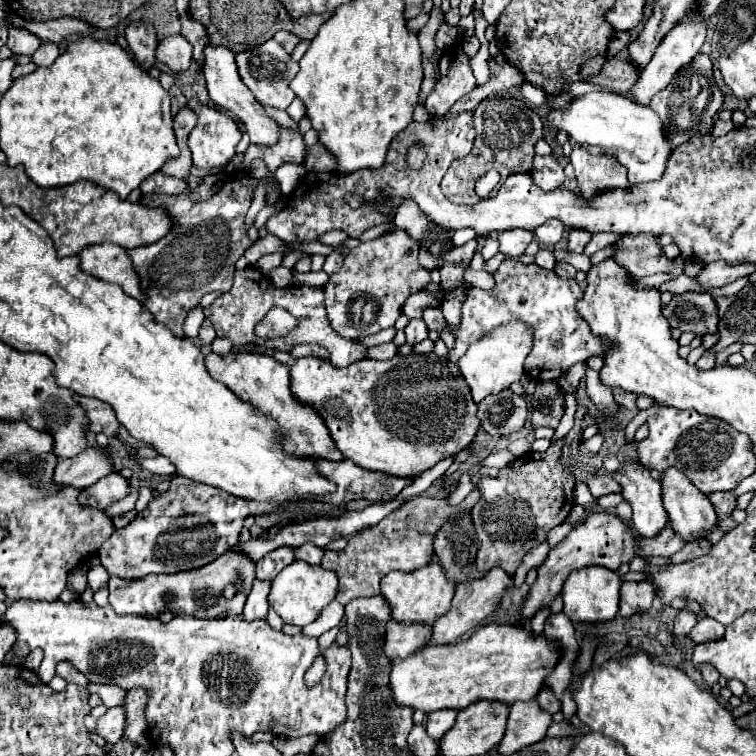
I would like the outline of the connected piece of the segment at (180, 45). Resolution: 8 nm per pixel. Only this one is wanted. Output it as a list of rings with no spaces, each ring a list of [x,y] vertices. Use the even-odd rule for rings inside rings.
[[[183,35],[165,37],[157,47],[157,61],[167,65],[173,73],[183,73],[191,65],[191,45]]]

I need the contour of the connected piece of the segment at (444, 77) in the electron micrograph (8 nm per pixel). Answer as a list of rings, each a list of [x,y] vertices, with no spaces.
[[[449,47],[443,51],[439,59],[439,73],[441,77],[425,101],[429,117],[445,117],[461,97],[477,87],[473,71],[469,69],[469,57],[461,47]]]

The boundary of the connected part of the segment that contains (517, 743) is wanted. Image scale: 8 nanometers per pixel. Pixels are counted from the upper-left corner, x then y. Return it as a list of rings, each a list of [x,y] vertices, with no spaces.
[[[537,701],[513,703],[513,713],[509,711],[505,735],[497,747],[501,755],[509,755],[527,745],[541,741],[551,725],[551,713],[537,707]]]

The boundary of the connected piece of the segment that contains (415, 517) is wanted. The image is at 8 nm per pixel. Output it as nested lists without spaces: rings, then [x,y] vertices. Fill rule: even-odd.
[[[481,474],[472,476],[474,490],[457,506],[451,506],[446,499],[427,499],[427,497],[413,497],[405,501],[399,509],[395,509],[391,515],[387,515],[377,525],[357,533],[351,537],[351,545],[347,545],[343,551],[325,551],[323,555],[323,567],[337,573],[339,589],[337,589],[337,601],[341,605],[347,605],[351,599],[357,597],[371,597],[379,595],[379,581],[389,571],[413,571],[421,569],[427,563],[431,563],[435,551],[433,551],[433,539],[437,531],[443,527],[443,523],[450,518],[459,519],[479,501],[478,484]]]

